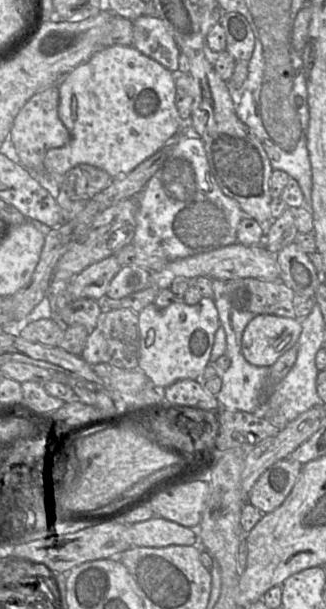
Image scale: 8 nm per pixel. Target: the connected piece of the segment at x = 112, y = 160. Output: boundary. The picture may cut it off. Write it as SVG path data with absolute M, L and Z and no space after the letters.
M113 45L96 51L87 62L77 66L64 76L58 85L58 91L58 116L70 134L70 141L63 147L52 148L46 152L43 163L47 173L65 175L77 165L88 164L106 171L112 178L127 175L163 147L169 138L177 134L178 130L180 130L181 122L183 121L175 105L175 83L172 72L157 61L138 51L132 45Z

